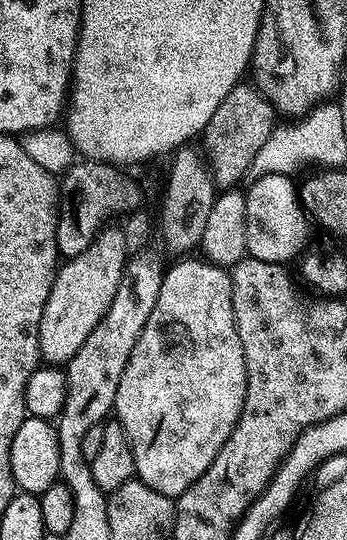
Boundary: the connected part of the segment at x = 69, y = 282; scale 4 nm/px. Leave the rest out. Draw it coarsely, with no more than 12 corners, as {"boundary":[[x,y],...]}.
{"boundary":[[122,227],[56,271],[39,355],[66,365],[121,286]]}

